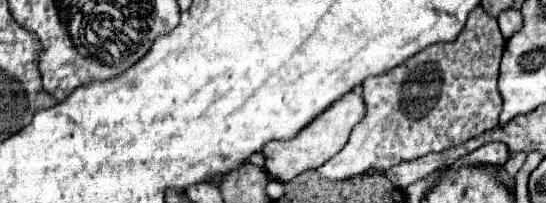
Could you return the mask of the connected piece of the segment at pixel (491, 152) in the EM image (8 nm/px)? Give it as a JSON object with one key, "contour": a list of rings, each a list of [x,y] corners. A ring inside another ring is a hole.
{"contour":[[[490,142],[478,148],[470,154],[472,162],[490,162],[490,164],[502,164],[502,142]]]}

